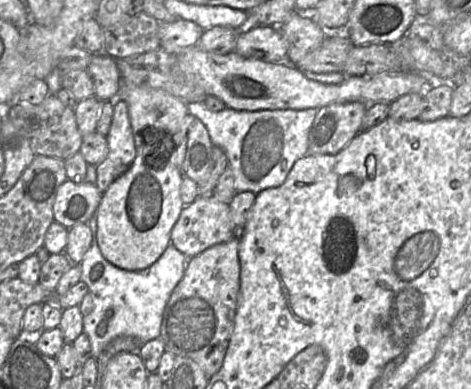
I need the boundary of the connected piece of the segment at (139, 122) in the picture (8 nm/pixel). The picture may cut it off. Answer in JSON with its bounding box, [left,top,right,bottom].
[97,80,189,271]

